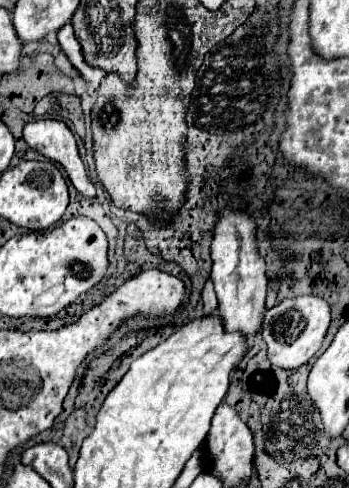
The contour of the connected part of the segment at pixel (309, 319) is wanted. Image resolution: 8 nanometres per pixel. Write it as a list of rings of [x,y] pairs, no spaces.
[[[298,296],[270,308],[262,322],[262,338],[268,344],[268,360],[274,366],[292,370],[306,364],[322,346],[330,326],[330,306],[320,296]]]

